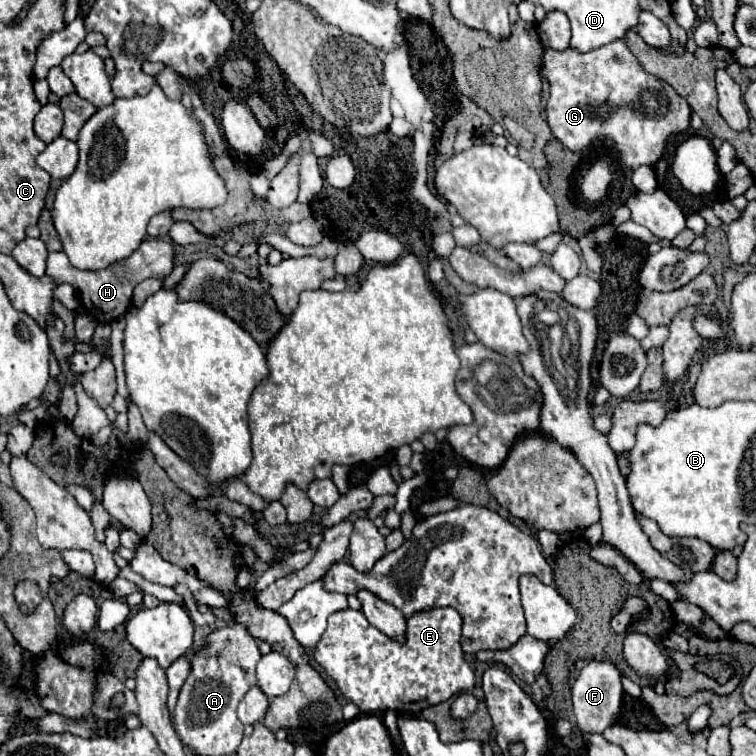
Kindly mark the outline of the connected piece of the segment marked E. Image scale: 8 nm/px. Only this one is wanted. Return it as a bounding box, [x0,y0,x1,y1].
[314,608,476,714]

